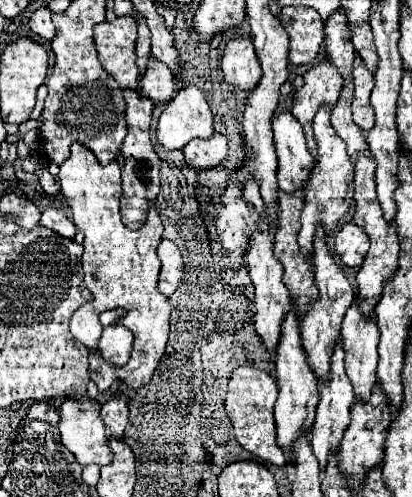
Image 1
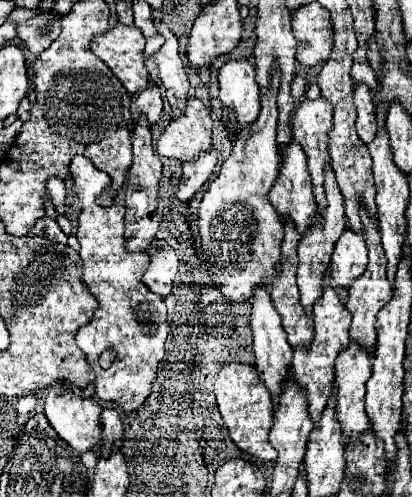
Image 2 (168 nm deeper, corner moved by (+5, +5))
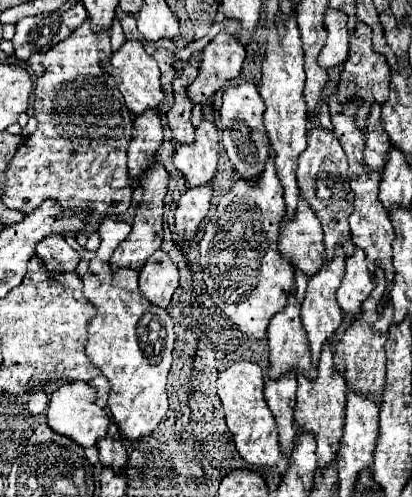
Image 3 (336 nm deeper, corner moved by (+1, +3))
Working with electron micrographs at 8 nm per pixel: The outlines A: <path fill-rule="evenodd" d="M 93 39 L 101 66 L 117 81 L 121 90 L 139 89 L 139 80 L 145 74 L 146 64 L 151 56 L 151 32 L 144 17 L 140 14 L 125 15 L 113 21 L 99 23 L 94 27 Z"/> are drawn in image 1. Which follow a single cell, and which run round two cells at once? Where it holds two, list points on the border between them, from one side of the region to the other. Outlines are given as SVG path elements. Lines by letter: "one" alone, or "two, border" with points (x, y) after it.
A: two, border (135, 16), (137, 34), (134, 45), (135, 63), (141, 76)

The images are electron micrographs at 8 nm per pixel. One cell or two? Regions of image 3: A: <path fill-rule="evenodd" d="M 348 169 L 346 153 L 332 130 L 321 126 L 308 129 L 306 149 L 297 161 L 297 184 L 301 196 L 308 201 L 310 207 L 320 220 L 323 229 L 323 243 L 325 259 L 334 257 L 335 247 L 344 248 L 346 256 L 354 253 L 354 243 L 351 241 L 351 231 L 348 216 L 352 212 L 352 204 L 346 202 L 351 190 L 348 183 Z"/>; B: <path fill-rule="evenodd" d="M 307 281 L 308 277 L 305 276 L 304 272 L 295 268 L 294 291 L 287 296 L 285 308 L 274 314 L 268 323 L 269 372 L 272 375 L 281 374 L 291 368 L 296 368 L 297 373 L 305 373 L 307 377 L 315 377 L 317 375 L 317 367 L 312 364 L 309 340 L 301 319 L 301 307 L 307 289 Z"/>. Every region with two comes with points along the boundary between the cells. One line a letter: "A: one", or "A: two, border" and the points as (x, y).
A: one
B: one

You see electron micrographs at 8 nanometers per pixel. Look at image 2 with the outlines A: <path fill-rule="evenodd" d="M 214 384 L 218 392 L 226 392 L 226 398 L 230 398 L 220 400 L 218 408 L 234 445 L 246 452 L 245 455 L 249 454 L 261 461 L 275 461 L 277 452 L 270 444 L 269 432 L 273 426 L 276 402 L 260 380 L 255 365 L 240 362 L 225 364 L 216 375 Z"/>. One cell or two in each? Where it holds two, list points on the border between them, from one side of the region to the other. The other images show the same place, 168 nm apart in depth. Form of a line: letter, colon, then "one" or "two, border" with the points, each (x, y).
A: one

